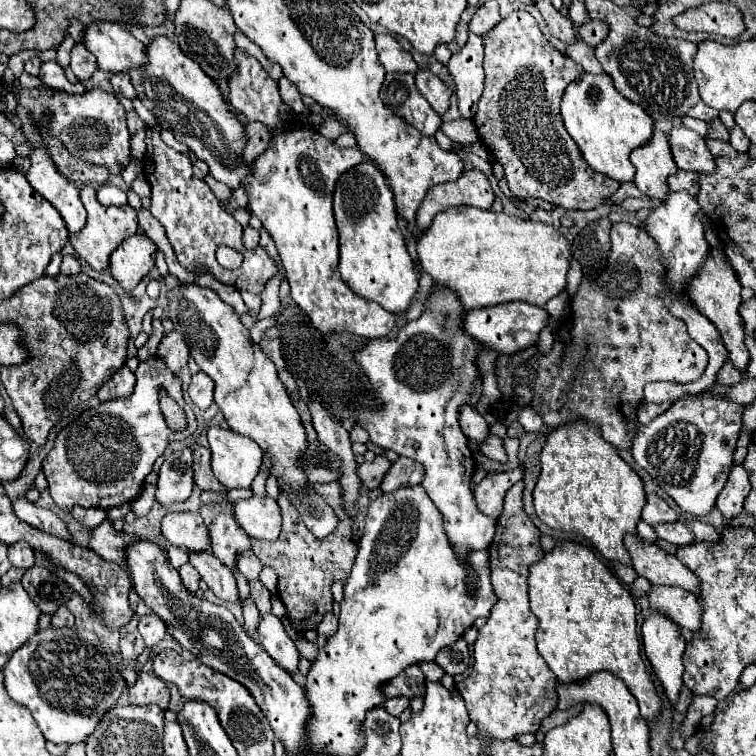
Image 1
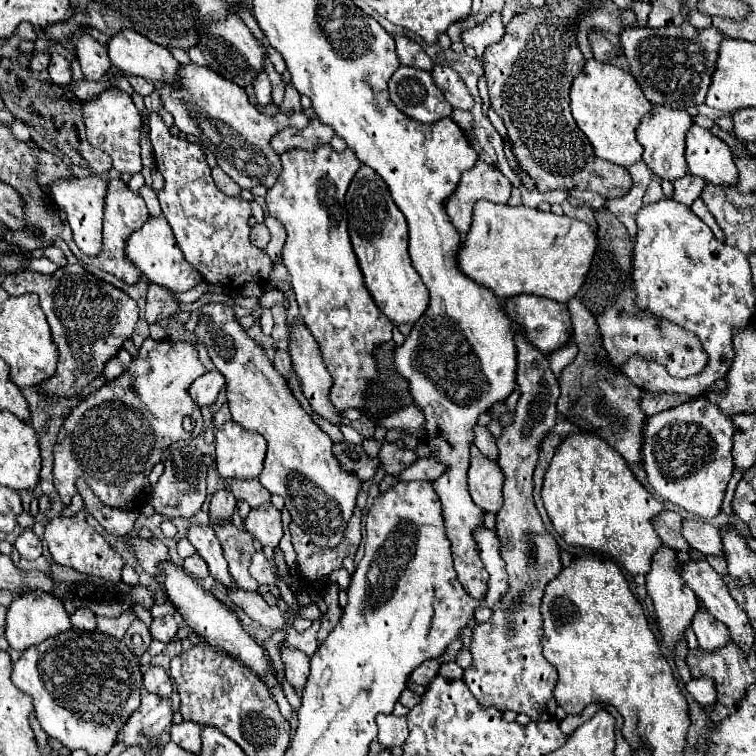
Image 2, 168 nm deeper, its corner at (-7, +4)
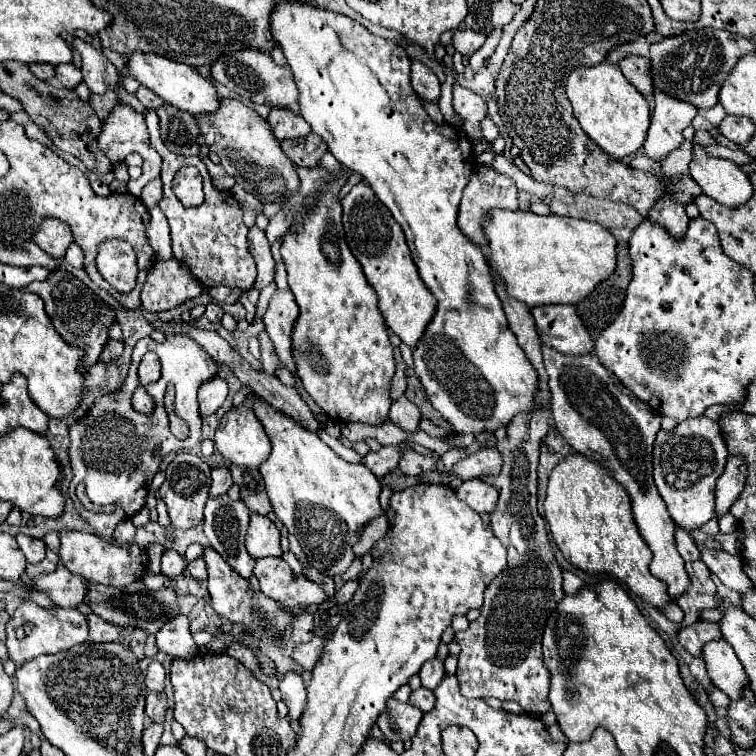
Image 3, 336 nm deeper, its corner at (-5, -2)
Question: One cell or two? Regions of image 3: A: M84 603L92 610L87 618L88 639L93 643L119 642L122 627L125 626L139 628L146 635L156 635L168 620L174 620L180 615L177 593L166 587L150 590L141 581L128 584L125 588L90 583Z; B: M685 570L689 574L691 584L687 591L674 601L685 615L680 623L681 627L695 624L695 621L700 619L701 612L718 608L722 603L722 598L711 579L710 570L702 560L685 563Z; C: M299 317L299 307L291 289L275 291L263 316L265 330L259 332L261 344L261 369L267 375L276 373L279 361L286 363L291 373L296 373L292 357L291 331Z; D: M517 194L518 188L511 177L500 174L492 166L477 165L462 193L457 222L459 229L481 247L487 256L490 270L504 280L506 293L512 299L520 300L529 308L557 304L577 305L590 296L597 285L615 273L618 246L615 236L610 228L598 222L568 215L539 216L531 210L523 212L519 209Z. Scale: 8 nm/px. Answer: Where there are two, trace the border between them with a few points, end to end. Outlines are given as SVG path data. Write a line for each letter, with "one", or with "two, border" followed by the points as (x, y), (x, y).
A: two, border (92, 613), (107, 621), (122, 626)
B: one
C: two, border (265, 330), (274, 345), (275, 353), (279, 360)
D: two, border (518, 209), (494, 208), (483, 217), (481, 225), (489, 247), (487, 256)

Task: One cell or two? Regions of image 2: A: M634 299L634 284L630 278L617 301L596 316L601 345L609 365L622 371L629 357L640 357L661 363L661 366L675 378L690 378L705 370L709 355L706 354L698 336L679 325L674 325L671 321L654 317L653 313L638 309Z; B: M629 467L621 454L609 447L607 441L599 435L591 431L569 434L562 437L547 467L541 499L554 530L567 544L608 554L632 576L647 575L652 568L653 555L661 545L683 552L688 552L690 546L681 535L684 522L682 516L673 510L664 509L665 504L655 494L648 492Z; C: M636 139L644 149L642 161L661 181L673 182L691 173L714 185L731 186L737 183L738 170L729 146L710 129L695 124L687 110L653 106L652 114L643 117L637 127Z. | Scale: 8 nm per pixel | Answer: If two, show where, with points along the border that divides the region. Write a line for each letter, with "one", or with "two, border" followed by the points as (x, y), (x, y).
A: one
B: two, border (664, 509), (651, 519), (652, 528), (662, 544)
C: two, border (693, 122), (685, 133), (684, 158), (688, 172)

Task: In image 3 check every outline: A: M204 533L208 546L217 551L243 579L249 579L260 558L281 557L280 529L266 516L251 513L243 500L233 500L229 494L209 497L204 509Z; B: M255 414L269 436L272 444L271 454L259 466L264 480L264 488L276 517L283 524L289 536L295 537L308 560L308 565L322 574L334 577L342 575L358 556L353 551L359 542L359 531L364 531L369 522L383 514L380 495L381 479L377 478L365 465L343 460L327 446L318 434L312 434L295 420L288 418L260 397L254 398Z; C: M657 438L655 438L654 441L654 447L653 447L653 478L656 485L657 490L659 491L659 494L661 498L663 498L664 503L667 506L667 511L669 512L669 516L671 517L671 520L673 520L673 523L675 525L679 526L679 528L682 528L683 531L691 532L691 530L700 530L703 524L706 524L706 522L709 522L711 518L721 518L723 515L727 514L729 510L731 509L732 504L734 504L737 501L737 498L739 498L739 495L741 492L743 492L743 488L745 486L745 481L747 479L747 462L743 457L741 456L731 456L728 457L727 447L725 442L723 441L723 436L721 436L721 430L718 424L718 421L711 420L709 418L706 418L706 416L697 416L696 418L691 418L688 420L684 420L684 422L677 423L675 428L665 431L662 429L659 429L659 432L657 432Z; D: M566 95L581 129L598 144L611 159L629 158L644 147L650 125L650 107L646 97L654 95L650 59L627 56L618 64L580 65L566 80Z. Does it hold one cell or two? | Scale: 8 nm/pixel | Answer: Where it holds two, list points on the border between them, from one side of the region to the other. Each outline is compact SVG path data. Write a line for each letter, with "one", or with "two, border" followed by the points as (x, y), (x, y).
A: two, border (252, 513), (249, 516), (245, 533), (245, 548), (256, 560)
B: one
C: two, border (728, 457), (724, 470), (715, 480), (715, 516)
D: two, border (618, 64), (624, 77), (645, 97)

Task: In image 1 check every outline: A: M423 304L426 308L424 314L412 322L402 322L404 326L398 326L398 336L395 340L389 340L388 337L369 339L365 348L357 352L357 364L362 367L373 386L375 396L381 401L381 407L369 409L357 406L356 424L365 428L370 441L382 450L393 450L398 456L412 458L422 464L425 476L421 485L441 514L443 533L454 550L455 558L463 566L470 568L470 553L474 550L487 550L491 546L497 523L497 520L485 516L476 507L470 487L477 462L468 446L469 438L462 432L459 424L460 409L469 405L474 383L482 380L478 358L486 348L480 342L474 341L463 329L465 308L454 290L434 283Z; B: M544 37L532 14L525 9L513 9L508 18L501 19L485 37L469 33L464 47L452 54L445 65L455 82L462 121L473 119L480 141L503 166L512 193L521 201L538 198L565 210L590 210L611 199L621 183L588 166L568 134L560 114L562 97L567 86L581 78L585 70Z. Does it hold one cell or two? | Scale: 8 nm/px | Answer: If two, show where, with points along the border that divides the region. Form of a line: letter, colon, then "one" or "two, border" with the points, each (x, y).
A: one
B: two, border (483, 37), (484, 80), (473, 118)

